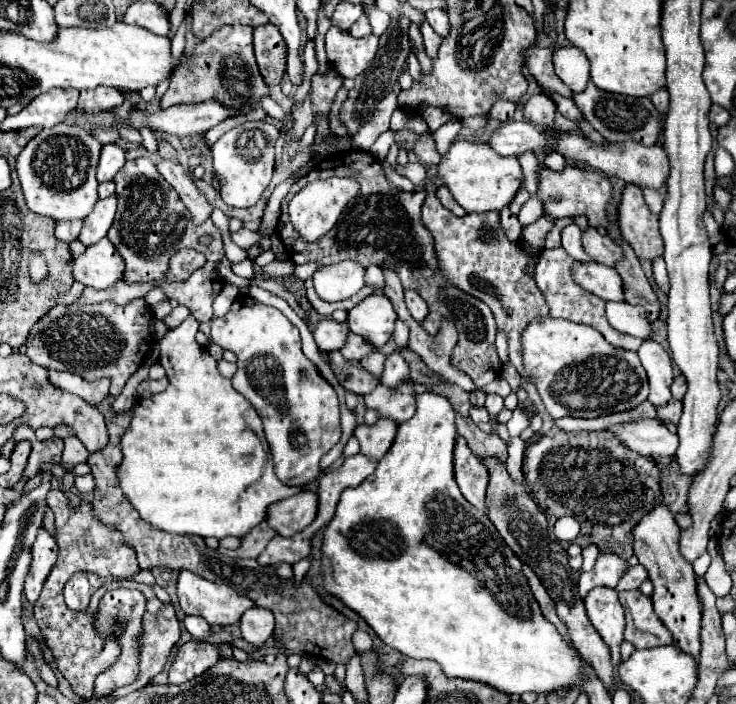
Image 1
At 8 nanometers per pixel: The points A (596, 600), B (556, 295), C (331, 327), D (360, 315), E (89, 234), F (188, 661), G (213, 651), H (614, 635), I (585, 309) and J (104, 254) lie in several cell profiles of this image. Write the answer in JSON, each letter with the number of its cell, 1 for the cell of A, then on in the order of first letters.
{"A":1,"B":2,"C":3,"D":4,"E":5,"F":6,"G":6,"H":1,"I":2,"J":7}

